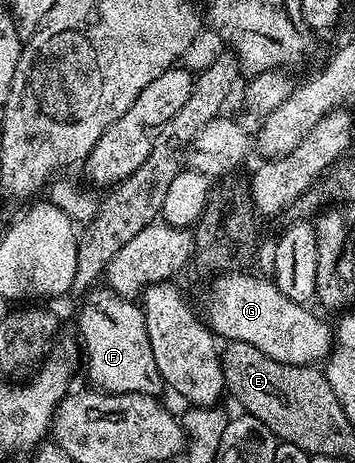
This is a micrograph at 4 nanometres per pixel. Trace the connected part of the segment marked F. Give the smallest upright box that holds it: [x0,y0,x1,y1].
[78,285,164,396]

